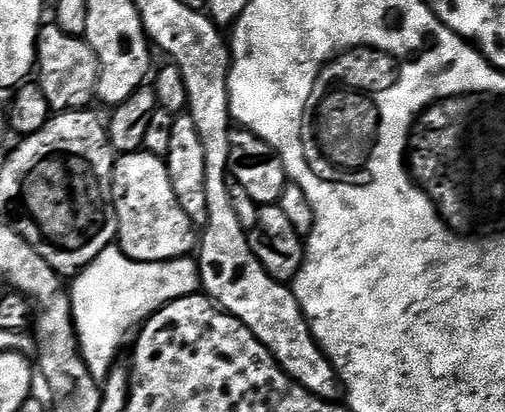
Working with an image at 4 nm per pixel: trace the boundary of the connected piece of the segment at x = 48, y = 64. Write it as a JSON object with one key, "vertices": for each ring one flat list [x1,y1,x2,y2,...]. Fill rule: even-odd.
{"vertices":[[45,23,37,34,35,77,54,114,70,113,73,109,88,110,97,95,99,63,88,41,63,31,56,23]]}

